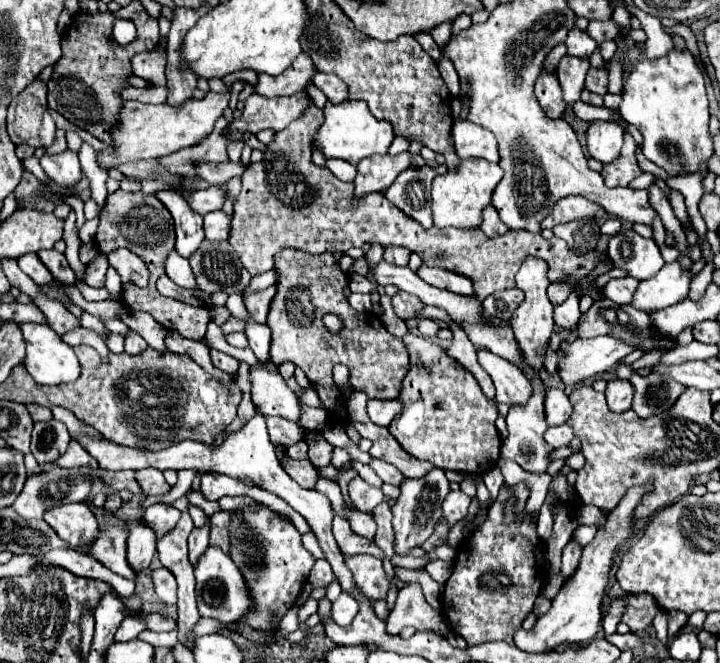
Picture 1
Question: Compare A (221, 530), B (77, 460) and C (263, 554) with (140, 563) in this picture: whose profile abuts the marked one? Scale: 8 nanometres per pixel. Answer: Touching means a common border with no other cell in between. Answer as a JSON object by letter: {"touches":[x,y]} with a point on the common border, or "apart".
{"A":"apart","B":"apart","C":"apart"}

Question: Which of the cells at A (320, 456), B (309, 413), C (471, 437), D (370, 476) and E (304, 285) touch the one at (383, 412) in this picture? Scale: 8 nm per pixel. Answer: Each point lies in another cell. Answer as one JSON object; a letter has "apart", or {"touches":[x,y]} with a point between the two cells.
{"A":"apart","B":"apart","C":{"touches":[400,412]},"D":"apart","E":{"touches":[383,399]}}

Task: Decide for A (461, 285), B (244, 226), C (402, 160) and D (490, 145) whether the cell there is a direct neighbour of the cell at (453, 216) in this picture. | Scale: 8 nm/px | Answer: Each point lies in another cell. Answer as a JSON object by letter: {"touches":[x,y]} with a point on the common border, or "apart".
{"A":"apart","B":{"touches":[455,227]},"C":"apart","D":{"touches":[481,158]}}

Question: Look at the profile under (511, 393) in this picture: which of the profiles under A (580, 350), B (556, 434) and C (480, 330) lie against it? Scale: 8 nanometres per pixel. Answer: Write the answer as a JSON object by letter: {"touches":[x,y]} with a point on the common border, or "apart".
{"A":"apart","B":"apart","C":{"touches":[499,356]}}

